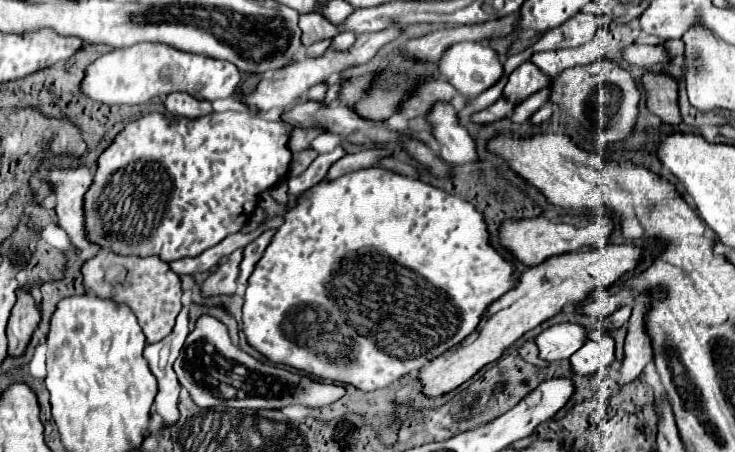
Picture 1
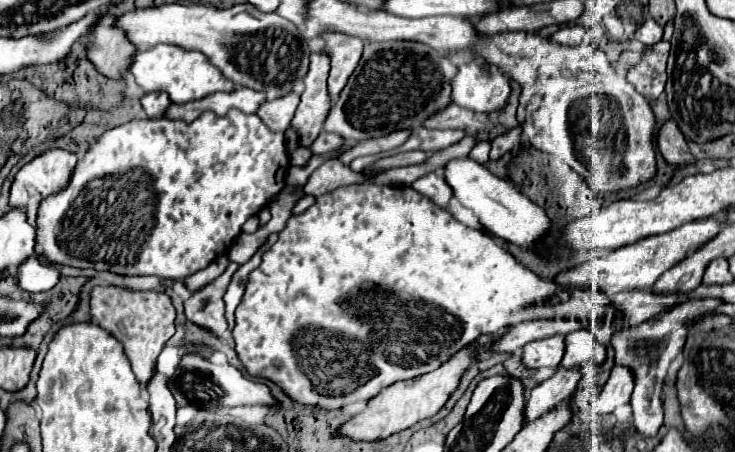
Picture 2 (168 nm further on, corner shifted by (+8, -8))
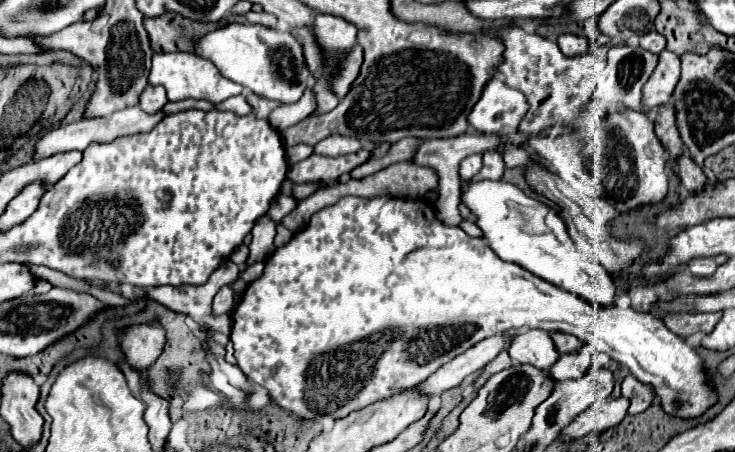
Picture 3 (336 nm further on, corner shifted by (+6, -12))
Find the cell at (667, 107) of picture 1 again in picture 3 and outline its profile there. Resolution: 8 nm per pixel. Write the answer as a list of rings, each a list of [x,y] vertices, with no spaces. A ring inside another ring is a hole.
[[[680,156],[678,178],[680,178],[680,182],[688,194],[694,194],[696,190],[700,192],[706,186],[706,174],[690,156]]]

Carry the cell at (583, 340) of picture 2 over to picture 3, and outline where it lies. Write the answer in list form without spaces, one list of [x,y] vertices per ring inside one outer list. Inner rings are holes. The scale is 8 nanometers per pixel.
[[[552,332],[552,340],[554,340],[554,346],[560,354],[568,354],[568,352],[576,352],[576,348],[582,346],[582,342],[572,336],[572,334],[564,334],[564,332]]]

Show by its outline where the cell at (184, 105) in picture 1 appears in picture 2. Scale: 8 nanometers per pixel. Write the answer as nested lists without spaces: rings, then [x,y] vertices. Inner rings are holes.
[[[152,92],[152,94],[142,96],[142,108],[148,114],[148,118],[164,118],[170,104],[172,100],[166,92]]]

